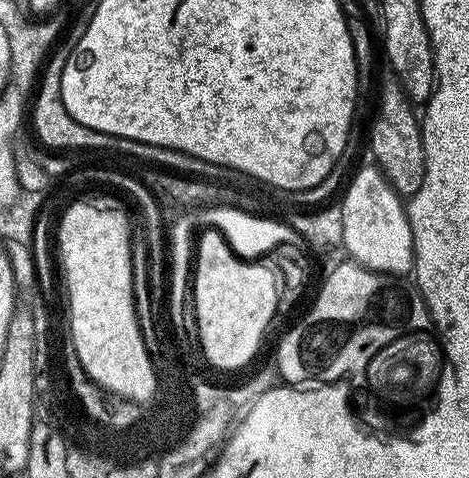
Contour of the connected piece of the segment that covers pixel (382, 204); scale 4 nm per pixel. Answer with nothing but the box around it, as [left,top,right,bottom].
[339,163,411,275]

